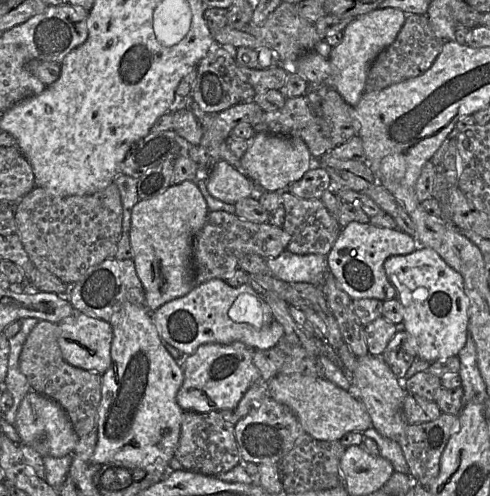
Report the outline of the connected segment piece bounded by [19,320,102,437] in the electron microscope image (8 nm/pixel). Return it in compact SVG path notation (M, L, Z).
M40 320L35 325L23 345L19 367L31 390L53 399L65 410L79 437L97 428L102 374L77 368L65 361L58 343L58 324Z

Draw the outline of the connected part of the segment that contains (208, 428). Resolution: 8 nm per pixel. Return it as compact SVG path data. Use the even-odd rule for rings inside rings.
M184 411L174 457L181 463L183 470L208 476L227 472L242 462L235 439L234 425L225 421L219 411L206 413Z

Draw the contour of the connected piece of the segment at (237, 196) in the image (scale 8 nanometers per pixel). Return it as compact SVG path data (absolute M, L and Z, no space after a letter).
M223 159L210 171L206 186L214 198L233 205L247 197L259 200L263 191L249 177Z

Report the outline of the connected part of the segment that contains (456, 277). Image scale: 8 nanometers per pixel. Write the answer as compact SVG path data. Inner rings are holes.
M429 247L406 255L390 256L384 262L384 269L401 306L409 353L430 363L457 356L466 344L469 324L469 299L465 293L463 277Z

